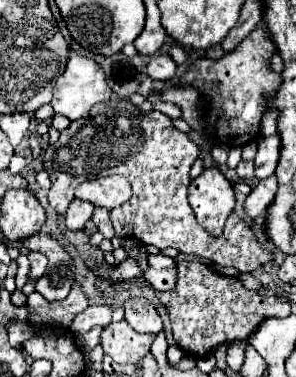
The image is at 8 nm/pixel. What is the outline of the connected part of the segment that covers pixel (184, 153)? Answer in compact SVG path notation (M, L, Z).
M111 99L109 103L95 105L87 117L73 121L61 131L55 151L45 151L43 165L53 183L49 189L49 205L59 215L65 215L73 201L75 185L99 171L117 173L131 181L131 199L111 211L117 237L151 243L159 249L175 247L181 253L193 253L205 261L235 267L241 273L251 273L263 263L273 261L273 255L257 243L255 231L235 213L229 215L223 237L213 237L199 227L187 201L189 169L197 157L199 147L185 133L175 129L167 115L159 111L143 113L125 99Z

